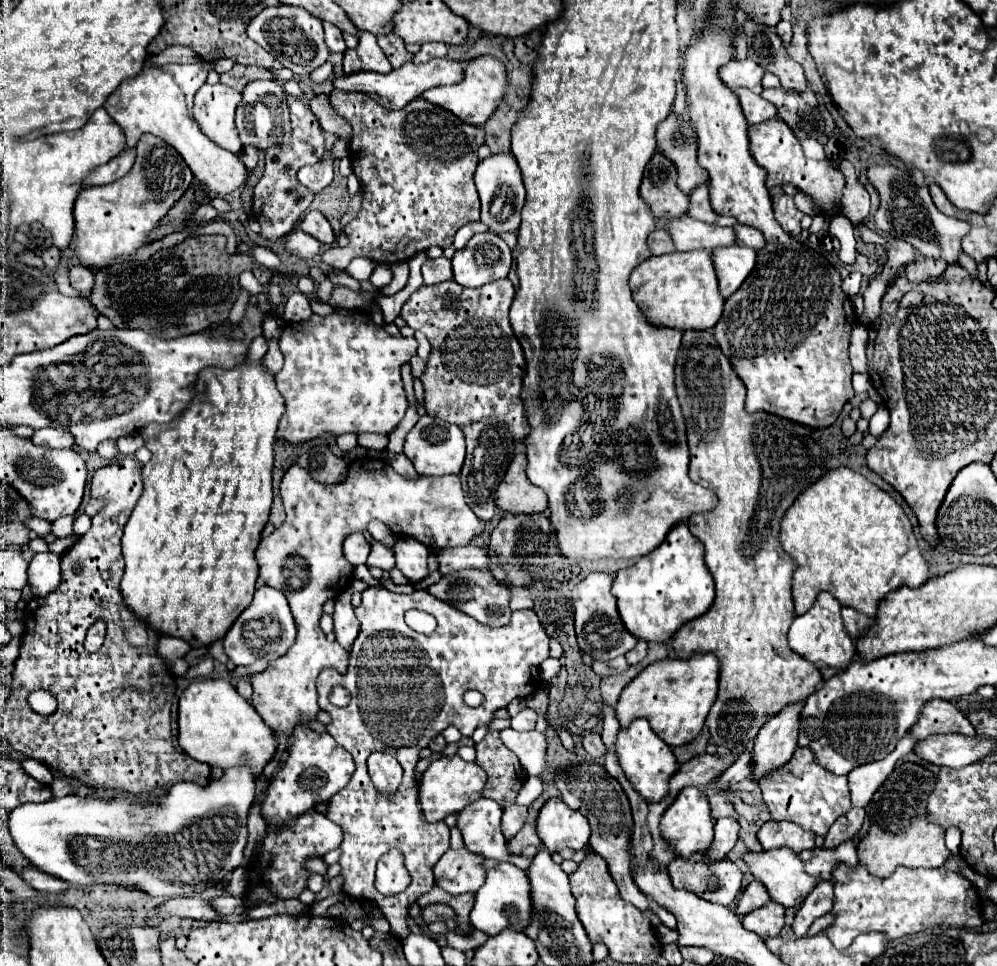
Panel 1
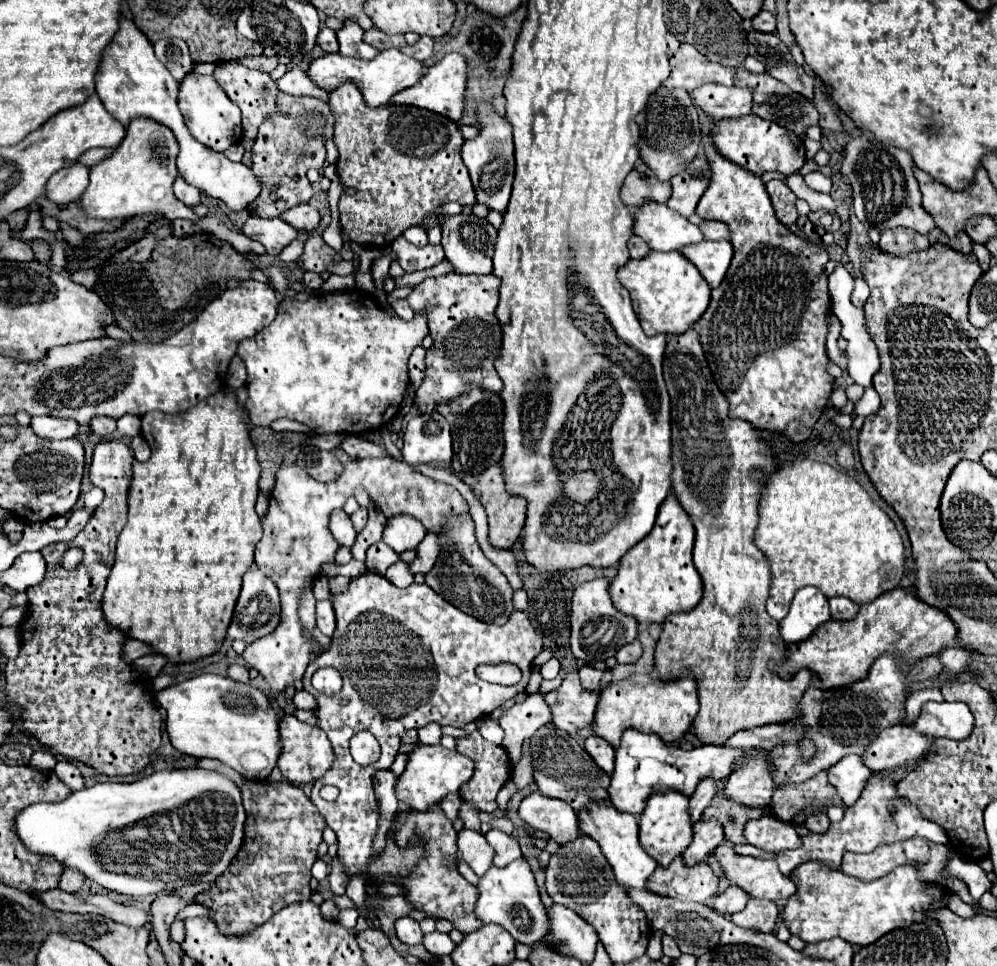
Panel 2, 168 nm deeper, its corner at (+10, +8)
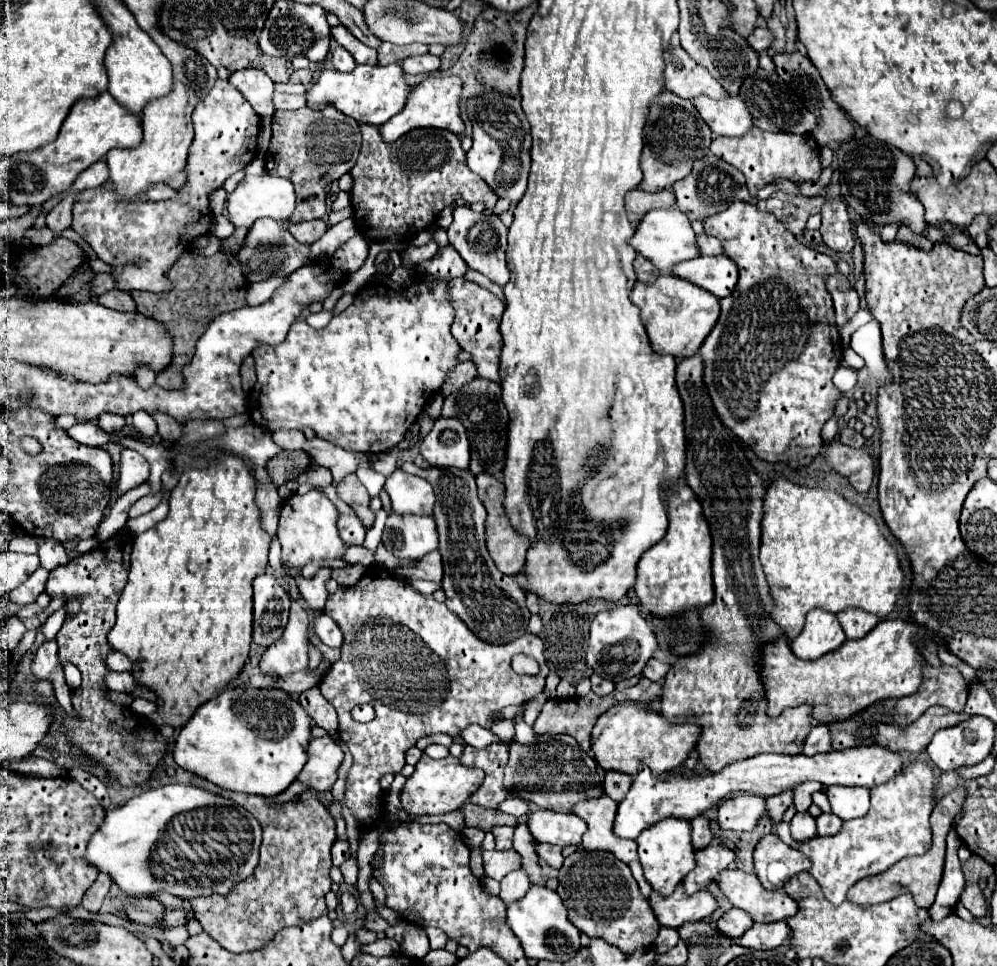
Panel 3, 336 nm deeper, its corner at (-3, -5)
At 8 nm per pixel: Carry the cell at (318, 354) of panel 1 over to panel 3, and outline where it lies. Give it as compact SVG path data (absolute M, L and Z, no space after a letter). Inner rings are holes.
M416 273L412 277L412 285L406 287L402 293L396 293L396 291L388 289L386 285L382 285L382 283L368 283L368 287L362 287L356 293L354 303L348 309L344 309L342 313L334 315L324 329L314 329L306 321L296 319L290 325L290 331L288 331L288 335L286 335L286 339L282 343L278 343L278 345L258 345L258 349L254 349L252 357L256 361L258 381L256 381L254 389L248 395L248 413L250 413L250 417L252 417L252 421L256 425L262 425L262 429L268 429L268 431L306 429L306 427L310 427L320 439L326 439L326 441L330 441L330 443L334 443L334 445L338 445L342 449L362 451L362 453L372 453L372 455L384 453L384 451L396 447L404 439L404 433L416 421L416 417L424 409L428 397L440 391L448 371L458 363L456 353L460 351L460 345L450 335L452 319L454 319L454 309L448 303L446 281L434 281L430 277L420 277L420 273Z

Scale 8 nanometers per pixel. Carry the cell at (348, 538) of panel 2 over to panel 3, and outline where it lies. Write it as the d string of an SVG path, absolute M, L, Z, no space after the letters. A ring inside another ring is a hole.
M340 515L338 519L338 531L346 545L362 545L366 527L360 523L356 515Z

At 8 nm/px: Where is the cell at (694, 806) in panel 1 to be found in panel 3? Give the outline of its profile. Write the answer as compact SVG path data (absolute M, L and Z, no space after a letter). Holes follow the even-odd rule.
M666 817L638 835L638 857L644 869L644 877L652 885L652 889L662 895L674 893L676 885L694 869L694 855L696 849L692 847L690 839L690 821L686 819Z

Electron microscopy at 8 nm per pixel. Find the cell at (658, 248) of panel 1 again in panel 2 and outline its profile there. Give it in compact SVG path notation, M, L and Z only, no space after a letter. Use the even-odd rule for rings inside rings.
M631 236L629 238L629 254L631 254L631 258L645 258L651 250L649 250L649 246L639 238L639 236Z

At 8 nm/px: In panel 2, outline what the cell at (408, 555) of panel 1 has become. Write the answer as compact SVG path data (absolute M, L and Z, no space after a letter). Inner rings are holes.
M409 514L387 518L385 530L383 530L383 542L391 546L397 554L417 548L417 544L425 538L425 528L419 520L413 520Z

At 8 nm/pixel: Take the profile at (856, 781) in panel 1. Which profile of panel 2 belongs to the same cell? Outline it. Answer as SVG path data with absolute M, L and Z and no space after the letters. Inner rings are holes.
M849 754L841 758L833 768L827 768L827 780L837 788L841 800L851 806L857 802L865 788L865 780L869 778L871 770L861 762L859 756Z

